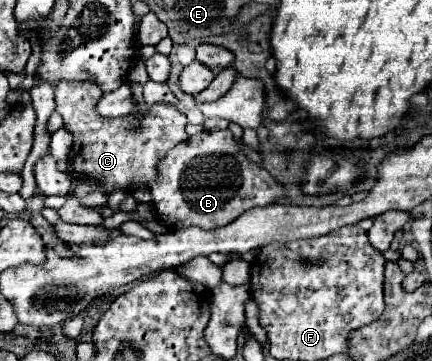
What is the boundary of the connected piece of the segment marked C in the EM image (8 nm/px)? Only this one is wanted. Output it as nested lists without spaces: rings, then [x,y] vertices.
[[[61,81],[55,85],[57,111],[63,115],[65,127],[75,137],[69,153],[71,167],[79,179],[103,183],[107,187],[107,193],[111,193],[115,185],[127,191],[137,183],[153,183],[157,179],[155,167],[163,155],[187,139],[187,117],[173,105],[155,103],[143,117],[105,119],[95,113],[101,95],[103,91],[91,81]]]

